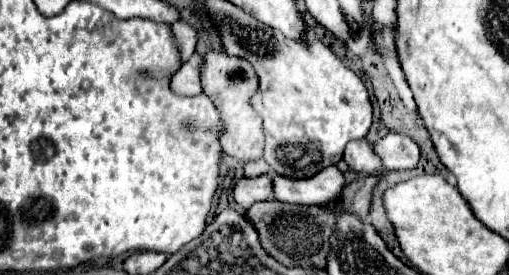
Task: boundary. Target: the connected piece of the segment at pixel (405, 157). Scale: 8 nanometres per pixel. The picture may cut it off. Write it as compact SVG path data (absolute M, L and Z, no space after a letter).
M389 132L385 138L373 144L373 152L379 154L385 170L415 168L419 162L419 146L405 134Z

